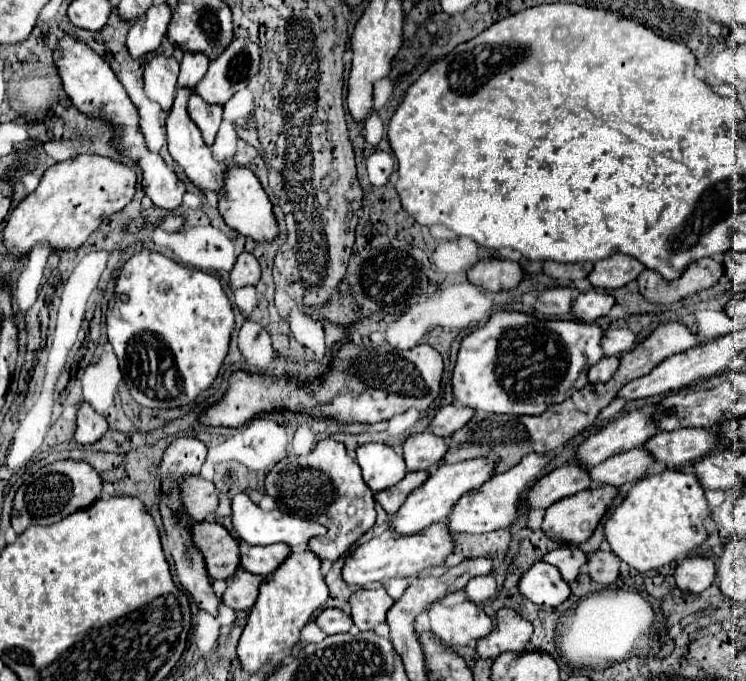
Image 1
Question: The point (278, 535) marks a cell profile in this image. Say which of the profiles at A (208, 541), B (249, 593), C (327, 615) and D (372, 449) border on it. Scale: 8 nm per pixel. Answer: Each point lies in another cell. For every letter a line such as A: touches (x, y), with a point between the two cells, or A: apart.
A: touches (236, 539)
B: apart
C: apart
D: apart

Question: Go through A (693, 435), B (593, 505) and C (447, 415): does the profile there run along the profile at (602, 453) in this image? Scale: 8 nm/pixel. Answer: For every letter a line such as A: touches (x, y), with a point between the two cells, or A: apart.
A: touches (649, 438)
B: apart
C: apart

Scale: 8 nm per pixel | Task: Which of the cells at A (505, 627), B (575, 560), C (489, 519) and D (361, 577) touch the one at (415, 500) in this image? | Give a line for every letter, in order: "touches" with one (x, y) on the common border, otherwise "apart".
A: apart
B: apart
C: touches (466, 492)
D: touches (413, 533)

